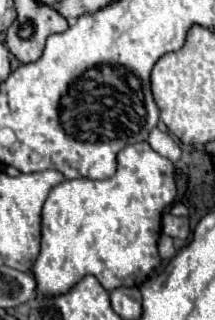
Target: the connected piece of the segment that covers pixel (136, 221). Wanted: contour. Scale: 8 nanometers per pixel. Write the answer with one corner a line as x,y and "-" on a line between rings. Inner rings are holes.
147,142
125,146
117,156
117,172
107,180
63,180
55,186
43,206
41,254
33,264
37,294
67,294
83,276
93,274
99,284
111,292
121,286
139,286
159,266
157,240
161,236
161,214
175,202
175,168
173,162
151,150

